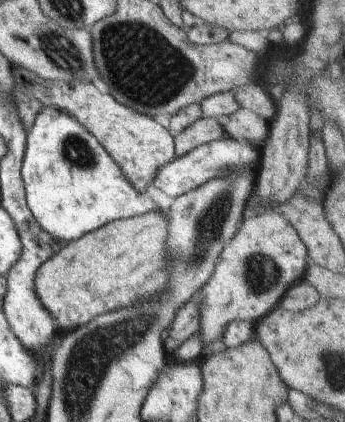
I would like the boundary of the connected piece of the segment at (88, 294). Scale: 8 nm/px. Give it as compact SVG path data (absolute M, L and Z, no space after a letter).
M149 211L145 215L123 218L102 225L93 231L81 235L79 239L66 242L59 253L55 253L39 267L35 275L35 293L41 305L53 315L57 331L69 332L91 319L117 311L135 307L137 301L149 299L159 291L167 291L169 271L167 271L167 237L169 229L169 211Z

